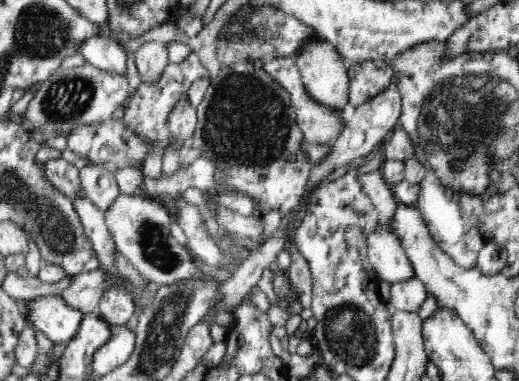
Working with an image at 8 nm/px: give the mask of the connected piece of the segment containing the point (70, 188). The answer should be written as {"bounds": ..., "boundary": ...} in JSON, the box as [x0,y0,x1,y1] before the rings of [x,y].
{"bounds":[42,157,81,198],"boundary":[[[62,157],[48,161],[42,165],[48,181],[68,198],[76,198],[81,195],[81,180],[79,170],[72,164],[66,162]]]}

